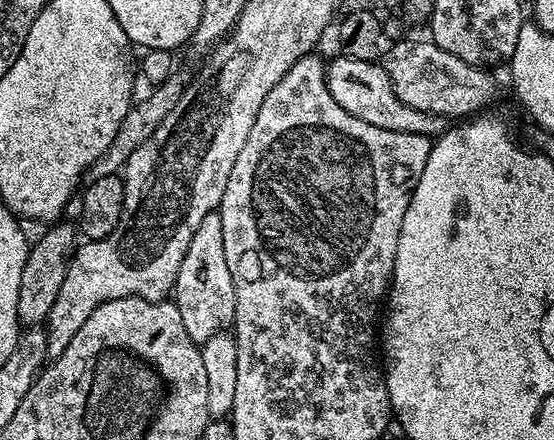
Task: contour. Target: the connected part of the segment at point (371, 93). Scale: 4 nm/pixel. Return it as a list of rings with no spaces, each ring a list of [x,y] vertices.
[[[341,55],[335,57],[335,61],[326,66],[326,86],[332,99],[336,99],[348,115],[356,115],[356,119],[364,119],[364,123],[372,123],[372,127],[384,127],[384,131],[404,131],[431,139],[446,132],[447,118],[416,111],[416,107],[408,107],[408,103],[401,101],[381,64]]]

